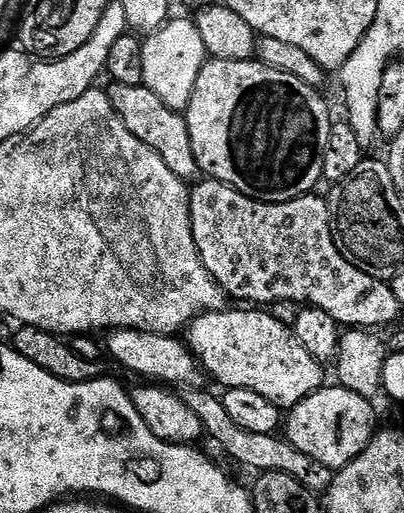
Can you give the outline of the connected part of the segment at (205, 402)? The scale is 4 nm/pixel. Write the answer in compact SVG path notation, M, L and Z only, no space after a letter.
M187 386L182 389L181 395L185 406L189 406L189 410L193 410L197 418L201 418L204 433L219 443L220 450L229 459L252 468L255 474L265 472L289 474L289 478L297 478L297 482L301 482L301 486L305 486L310 492L327 493L333 475L333 470L329 466L321 466L321 462L309 458L309 454L301 454L301 450L297 450L297 446L290 444L282 435L252 434L249 430L241 430L241 426L237 426L237 422L233 422L233 417L225 410L222 399L218 395L206 392L205 389L203 386Z

